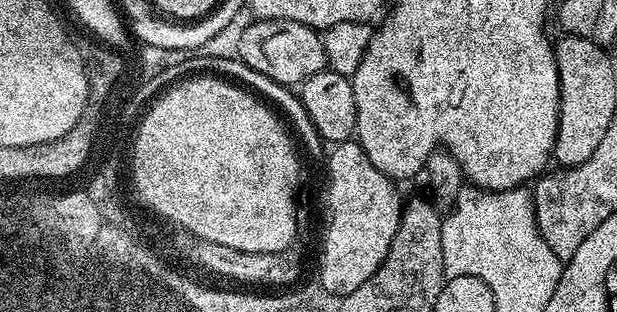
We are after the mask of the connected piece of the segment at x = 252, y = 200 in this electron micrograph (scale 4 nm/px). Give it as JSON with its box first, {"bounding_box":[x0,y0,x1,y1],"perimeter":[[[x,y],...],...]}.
{"bounding_box":[137,77,297,253],"perimeter":[[[221,77],[216,78],[185,80],[182,78],[173,87],[161,91],[150,103],[144,113],[146,116],[145,126],[142,127],[140,143],[137,145],[137,187],[140,188],[141,195],[148,200],[148,203],[153,204],[153,207],[164,212],[165,215],[181,220],[186,227],[193,228],[193,231],[197,231],[197,236],[203,241],[247,253],[275,253],[277,251],[273,247],[273,215],[289,215],[291,217],[293,214],[293,187],[297,175],[297,167],[294,162],[297,151],[293,147],[294,140],[285,132],[284,125],[273,116],[272,106],[266,105],[256,94],[250,93],[244,86],[233,81],[226,81]]]}

